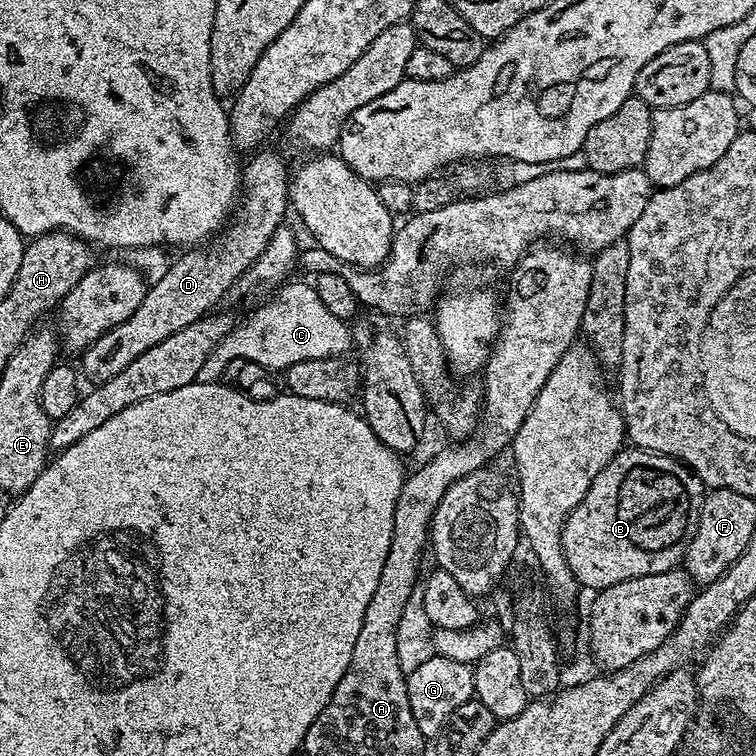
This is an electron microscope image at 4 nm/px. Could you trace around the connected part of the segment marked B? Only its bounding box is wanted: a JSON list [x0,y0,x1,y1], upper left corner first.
[562,446,705,590]

